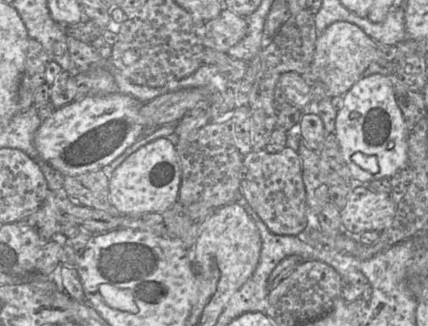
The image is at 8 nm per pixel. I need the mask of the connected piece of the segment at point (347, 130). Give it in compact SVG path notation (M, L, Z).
M380 73L362 76L342 97L343 106L337 110L334 133L350 176L363 185L376 179L391 178L408 161L407 127L396 102L392 80Z

